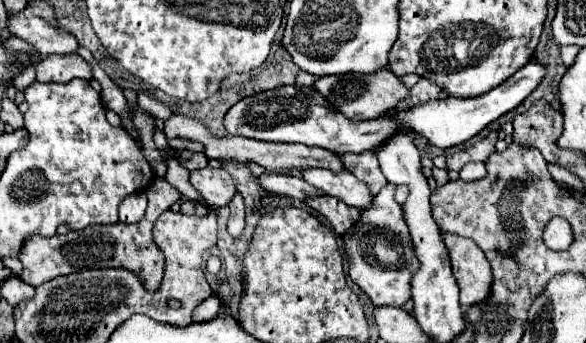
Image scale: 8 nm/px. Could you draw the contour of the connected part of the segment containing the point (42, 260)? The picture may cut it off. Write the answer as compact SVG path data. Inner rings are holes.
M154 178L150 182L150 186L146 188L146 192L150 192L148 208L146 208L144 218L136 224L114 224L114 226L96 224L96 226L88 226L78 232L70 232L66 236L52 236L52 238L32 236L32 238L28 238L18 256L18 260L24 266L24 270L18 278L36 288L44 282L54 280L56 276L80 272L86 268L122 266L122 268L130 268L130 270L138 272L142 276L142 282L146 284L146 288L150 288L150 292L154 292L154 288L158 288L158 284L162 280L164 256L158 248L154 248L152 226L162 212L170 210L170 206L178 202L180 192L176 188L170 188L170 184L166 184L164 178Z

